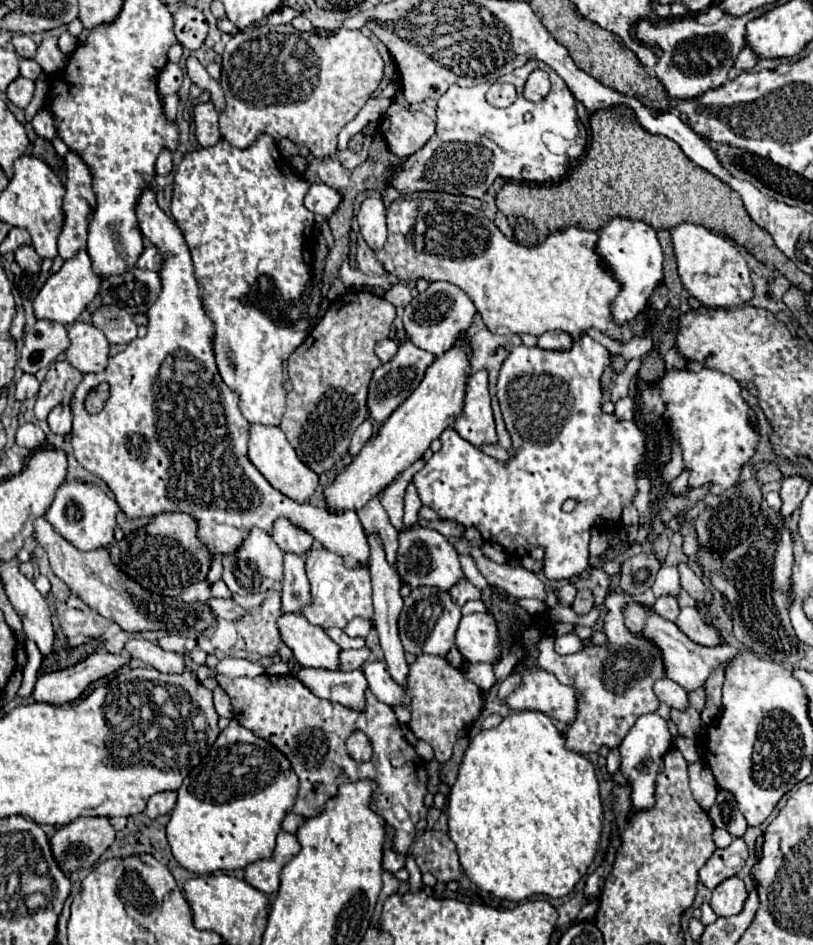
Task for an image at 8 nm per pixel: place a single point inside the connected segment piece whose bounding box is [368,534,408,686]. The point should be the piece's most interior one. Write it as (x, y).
(387, 601)

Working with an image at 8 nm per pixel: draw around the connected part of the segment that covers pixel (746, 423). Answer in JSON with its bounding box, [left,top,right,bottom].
[640,368,758,494]

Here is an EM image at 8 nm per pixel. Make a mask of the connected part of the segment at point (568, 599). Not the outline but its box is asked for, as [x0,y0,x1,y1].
[558,584,577,607]

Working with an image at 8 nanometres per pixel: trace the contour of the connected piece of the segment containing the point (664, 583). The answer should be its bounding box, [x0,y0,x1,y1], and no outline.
[652,566,680,598]

